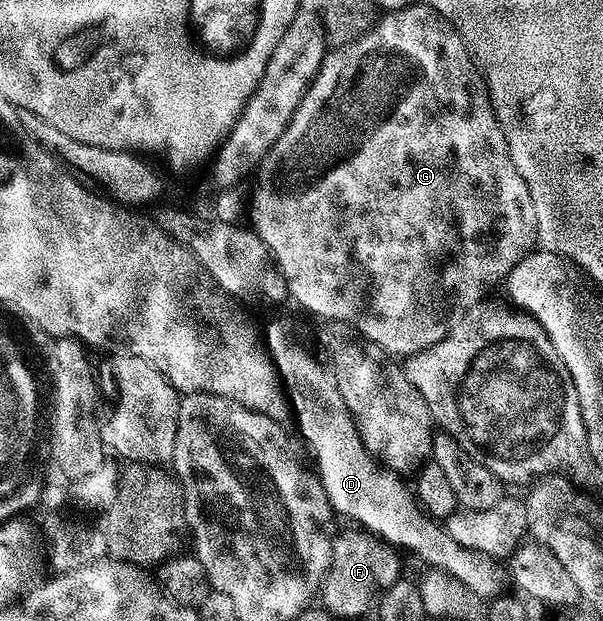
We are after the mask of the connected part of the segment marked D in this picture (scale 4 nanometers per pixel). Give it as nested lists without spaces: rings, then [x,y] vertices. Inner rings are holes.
[[[270,322],[262,337],[333,514],[337,518],[349,517],[352,520],[349,522],[397,551],[413,553],[424,567],[454,575],[454,579],[466,583],[474,595],[491,599],[503,594],[506,573],[501,562],[490,555],[458,547],[458,543],[450,539],[447,528],[420,508],[413,490],[404,486],[405,478],[385,469],[368,454],[331,372],[292,338],[291,331],[282,322]]]

